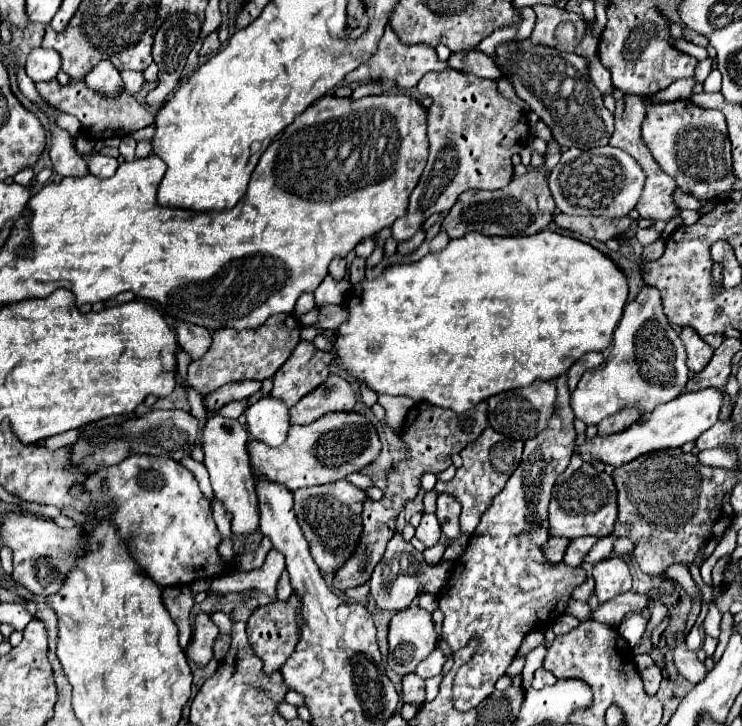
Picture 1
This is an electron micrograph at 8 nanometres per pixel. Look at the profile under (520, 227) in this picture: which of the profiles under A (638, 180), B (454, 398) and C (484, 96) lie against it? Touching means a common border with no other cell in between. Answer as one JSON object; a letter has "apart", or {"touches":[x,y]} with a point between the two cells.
{"A":{"touches":[550,191]},"B":{"touches":[497,235]},"C":{"touches":[478,189]}}

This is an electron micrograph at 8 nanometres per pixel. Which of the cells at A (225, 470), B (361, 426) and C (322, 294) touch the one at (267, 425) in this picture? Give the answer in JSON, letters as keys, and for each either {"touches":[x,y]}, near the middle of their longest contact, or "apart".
{"A":{"touches":[247,431]},"B":{"touches":[270,445]},"C":"apart"}

